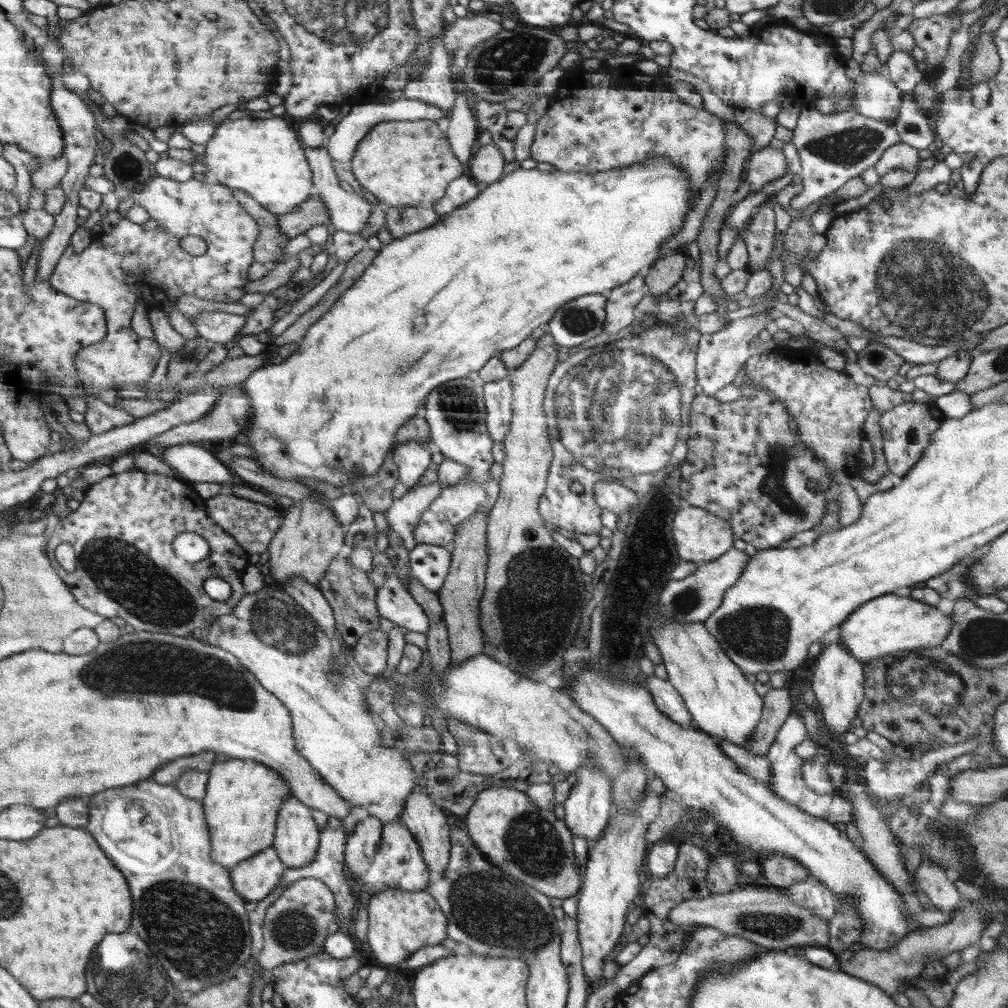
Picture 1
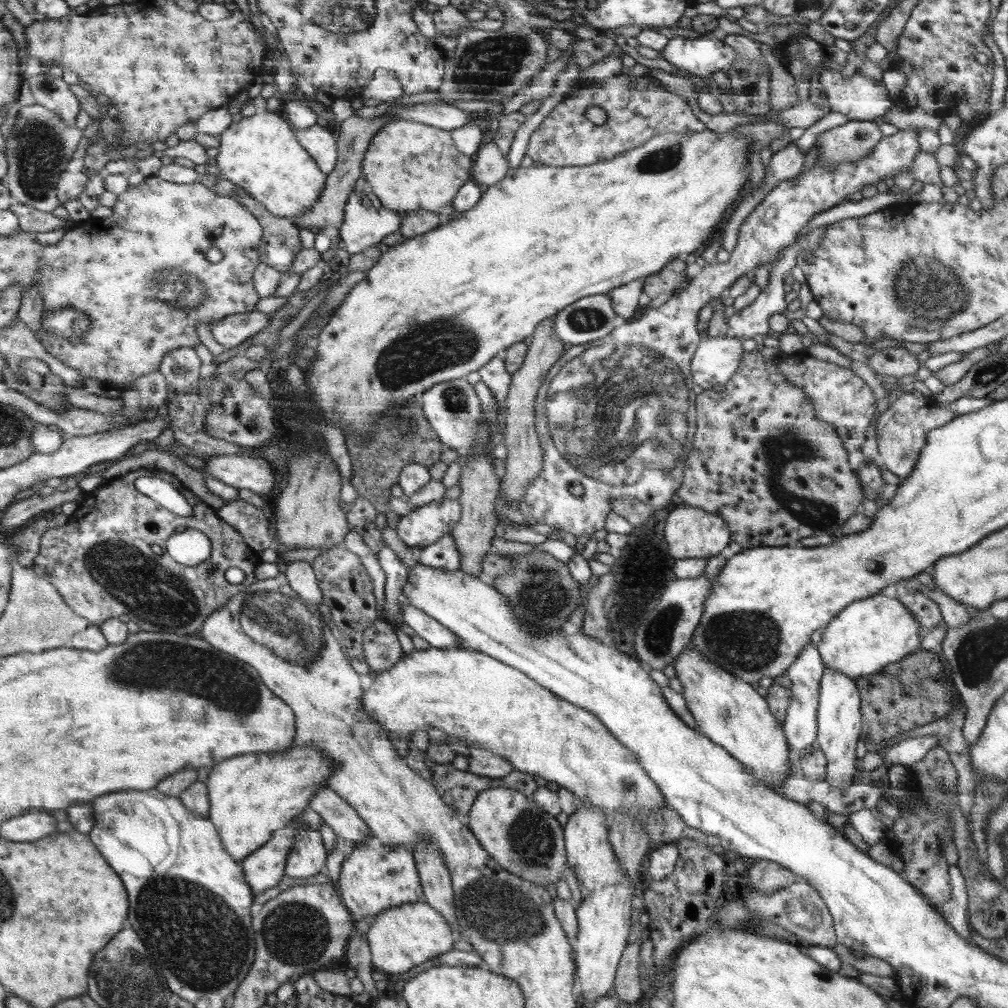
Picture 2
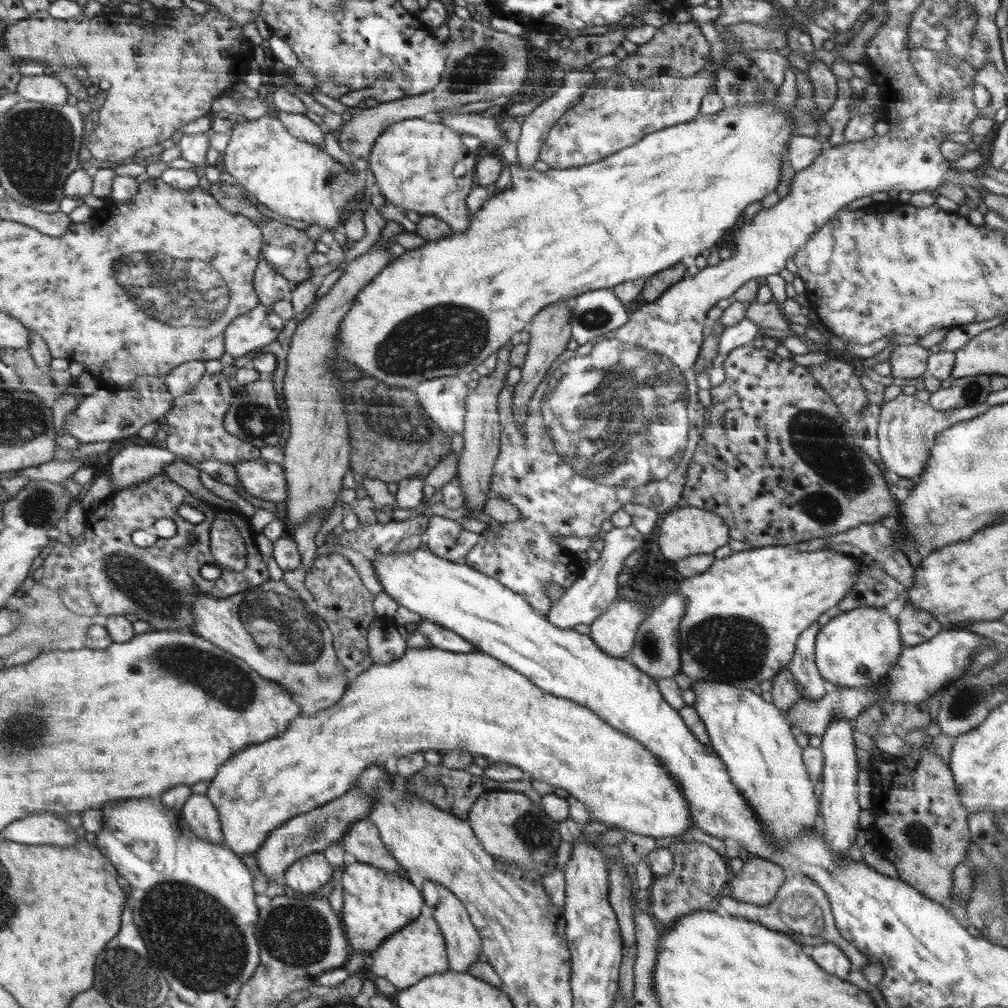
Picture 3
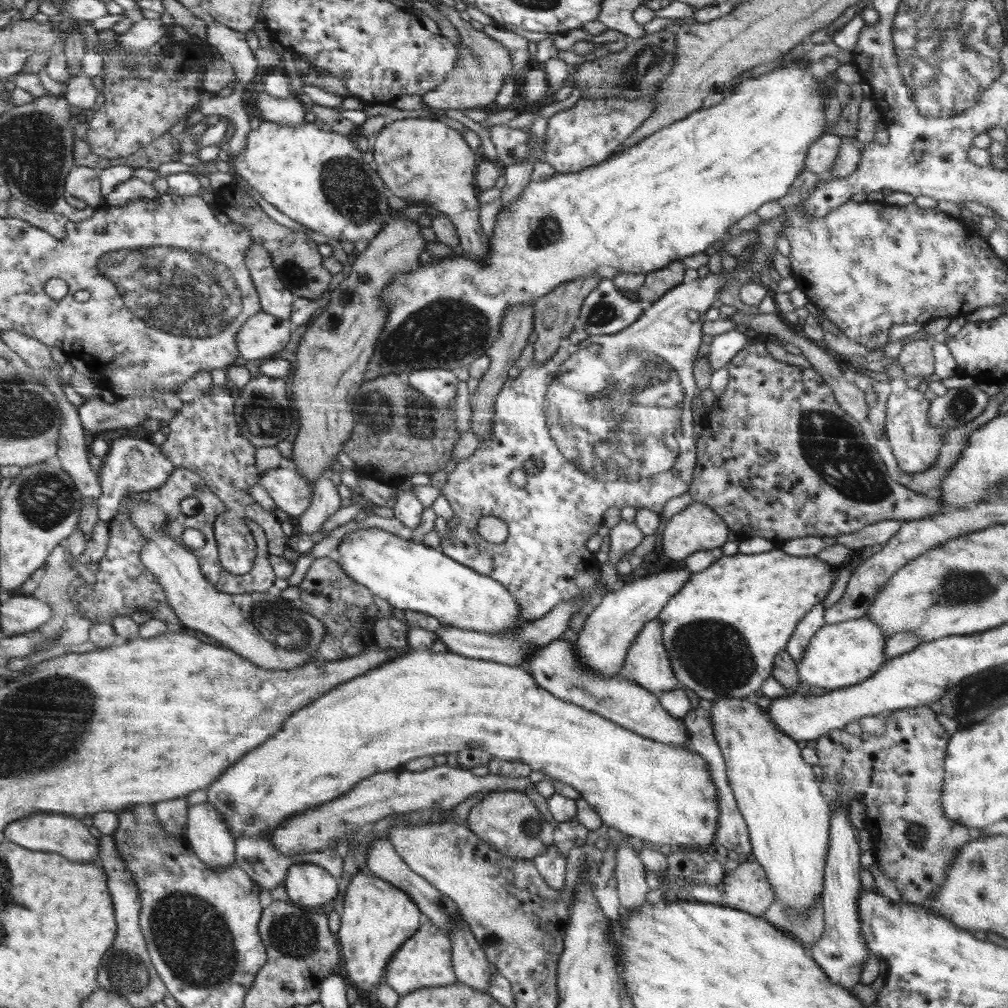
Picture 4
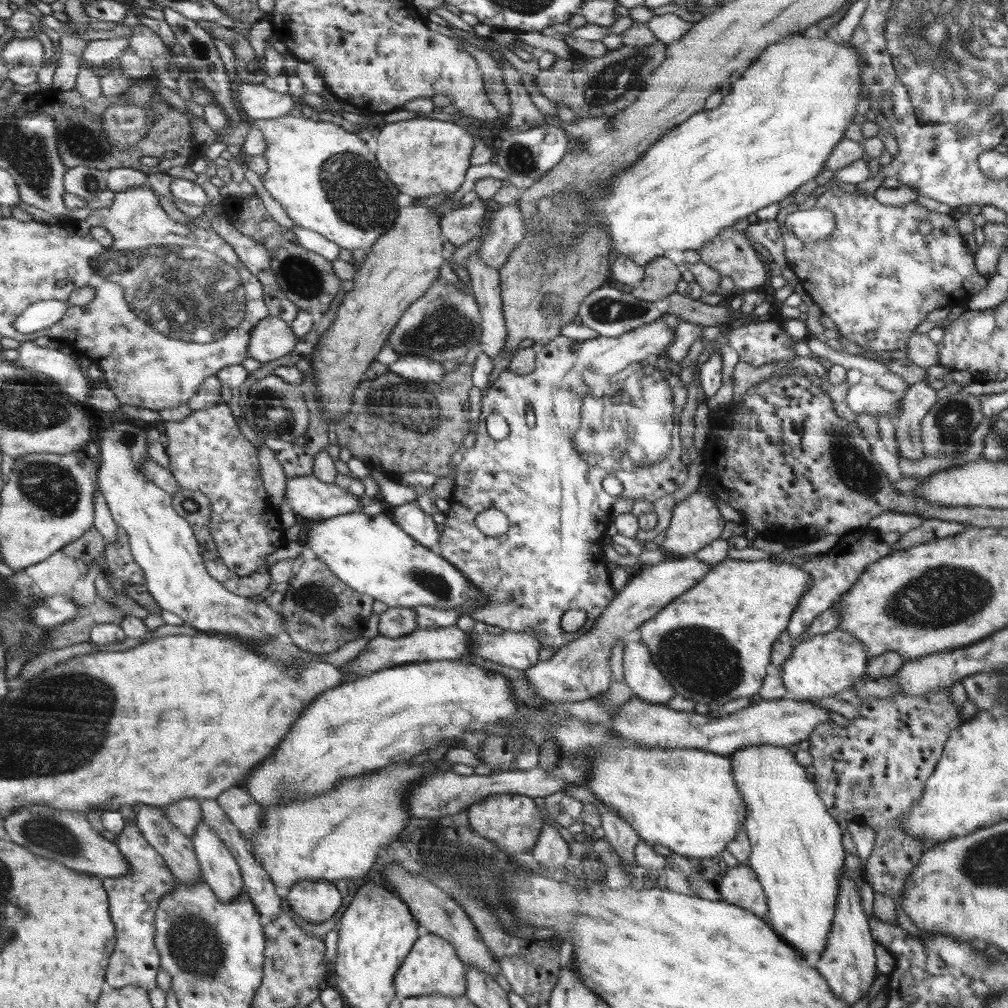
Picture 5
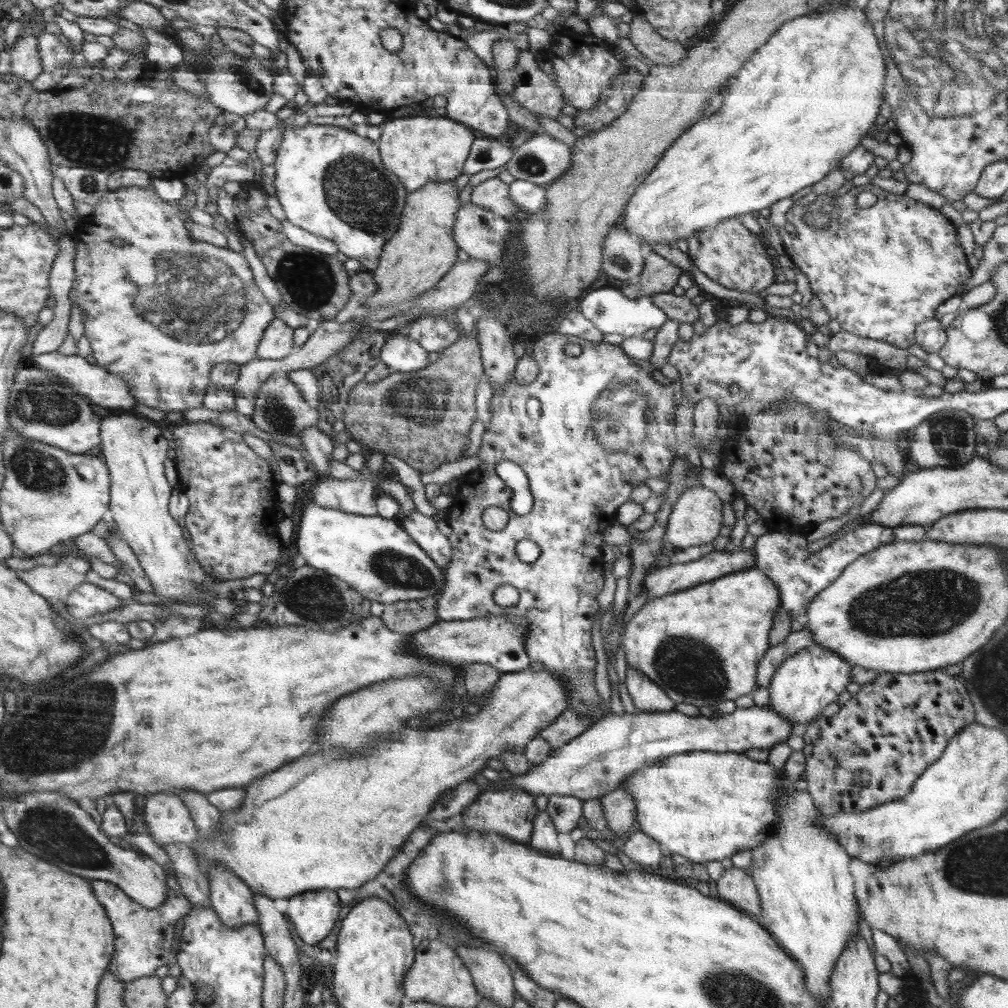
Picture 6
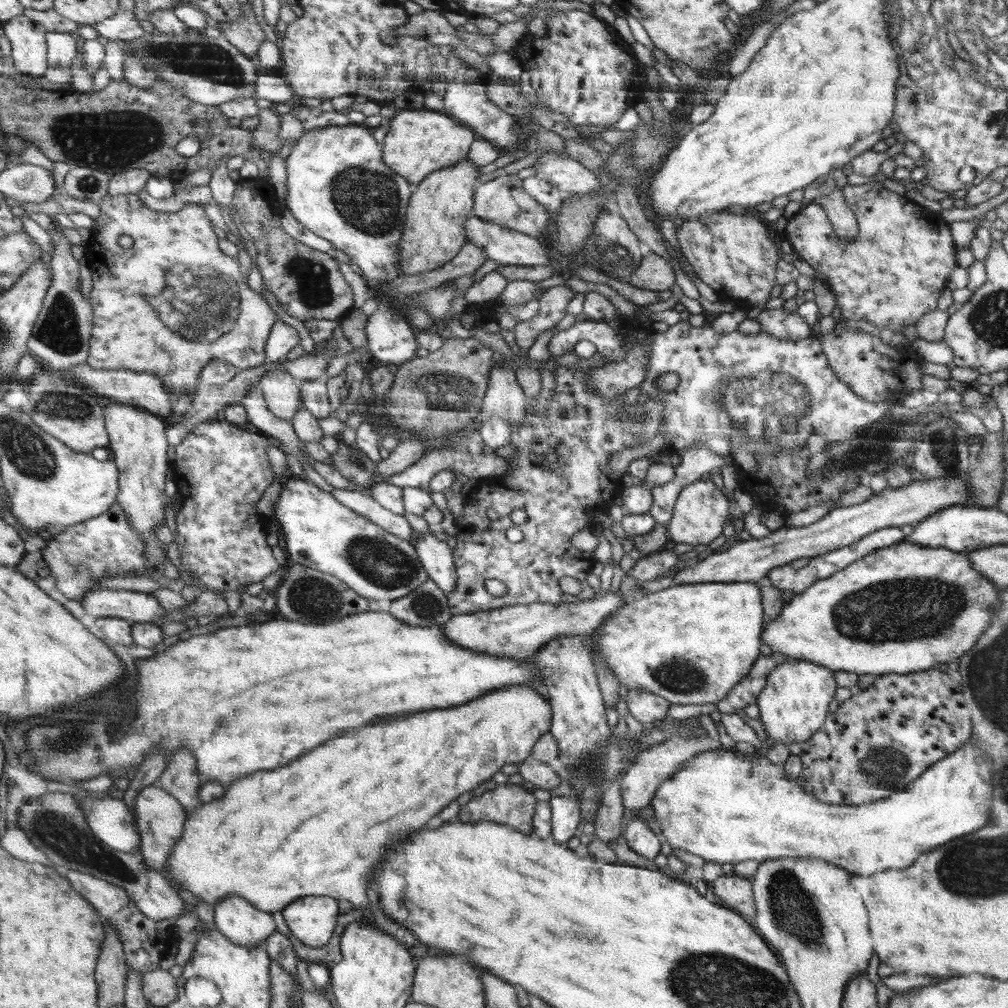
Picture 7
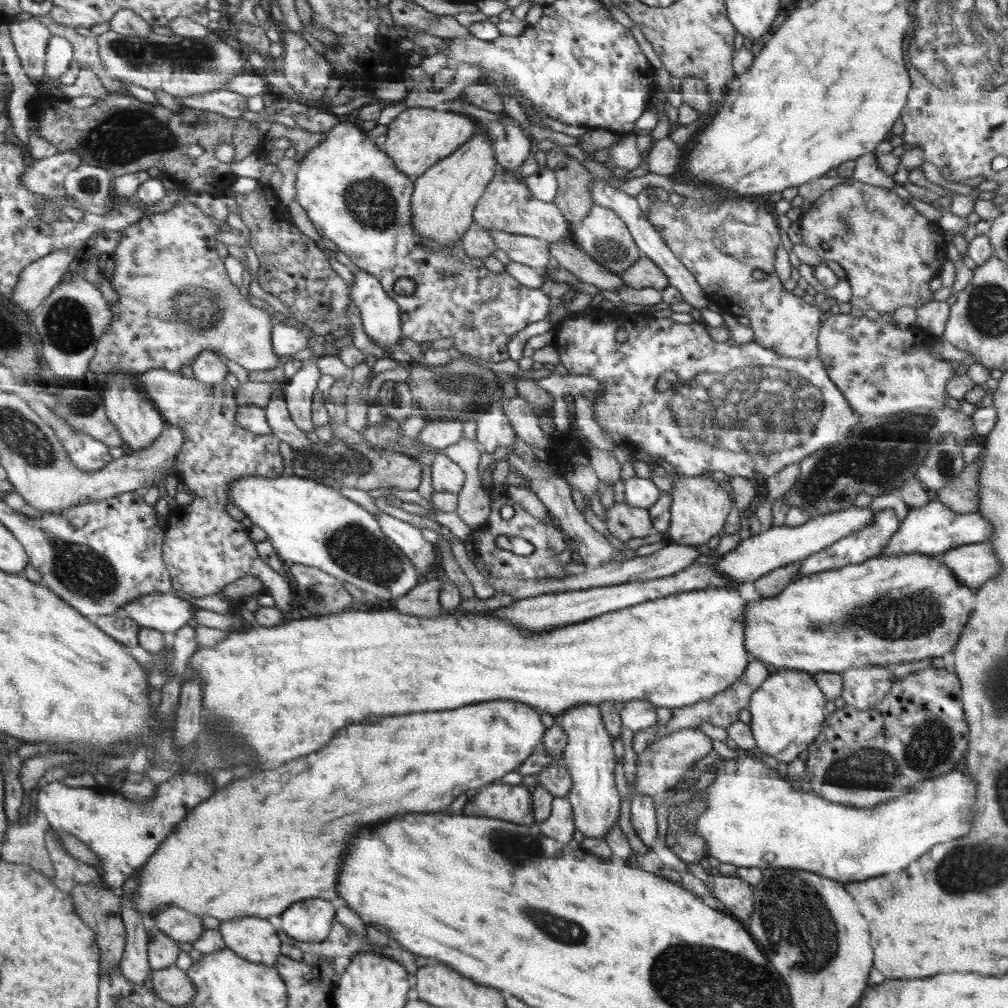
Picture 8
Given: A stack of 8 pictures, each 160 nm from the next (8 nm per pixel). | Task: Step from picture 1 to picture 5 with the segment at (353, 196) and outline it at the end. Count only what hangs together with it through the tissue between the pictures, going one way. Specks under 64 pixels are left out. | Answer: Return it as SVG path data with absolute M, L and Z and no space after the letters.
M242 82L236 96L241 104L240 111L254 120L287 116L292 108L299 105L299 100L288 93L279 93L278 90L268 89L262 84Z

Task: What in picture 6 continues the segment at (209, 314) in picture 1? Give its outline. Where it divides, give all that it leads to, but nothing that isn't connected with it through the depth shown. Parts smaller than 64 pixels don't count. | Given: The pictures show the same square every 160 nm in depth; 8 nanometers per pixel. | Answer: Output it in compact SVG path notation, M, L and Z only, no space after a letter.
M276 317L276 322L268 327L268 334L264 334L264 342L259 342L260 350L256 349L256 356L265 359L286 358L295 348L293 344L293 328Z

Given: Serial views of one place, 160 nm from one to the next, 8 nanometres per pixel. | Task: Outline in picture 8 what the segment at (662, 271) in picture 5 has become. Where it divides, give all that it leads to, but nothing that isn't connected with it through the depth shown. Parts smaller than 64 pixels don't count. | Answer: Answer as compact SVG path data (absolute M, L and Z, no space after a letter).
M644 256L640 257L622 273L621 280L625 283L625 286L636 288L636 290L656 288L660 291L669 287L668 278L666 278L664 272L658 268L656 263Z

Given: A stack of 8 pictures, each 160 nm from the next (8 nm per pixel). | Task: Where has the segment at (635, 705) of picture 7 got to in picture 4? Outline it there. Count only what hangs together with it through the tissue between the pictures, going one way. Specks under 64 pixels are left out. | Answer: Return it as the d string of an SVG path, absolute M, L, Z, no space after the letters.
M658 617L655 621L645 625L639 636L635 638L635 642L626 654L626 661L623 667L628 680L638 683L653 693L662 694L679 688L679 679L675 674L668 650L665 649L662 622L658 620Z

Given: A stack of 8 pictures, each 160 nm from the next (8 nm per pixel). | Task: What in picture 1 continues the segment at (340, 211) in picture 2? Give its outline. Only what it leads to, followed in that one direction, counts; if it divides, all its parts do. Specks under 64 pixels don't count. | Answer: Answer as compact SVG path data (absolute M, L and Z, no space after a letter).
M313 196L304 201L300 208L294 209L291 213L279 215L278 219L279 231L291 239L304 234L311 226L326 225L329 221L329 214L321 197Z

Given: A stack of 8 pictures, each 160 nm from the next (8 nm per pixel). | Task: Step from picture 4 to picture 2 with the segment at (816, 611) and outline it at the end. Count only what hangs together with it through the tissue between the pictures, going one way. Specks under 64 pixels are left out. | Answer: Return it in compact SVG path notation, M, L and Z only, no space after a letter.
M808 644L785 674L792 681L792 698L782 725L786 732L787 742L790 743L792 768L798 766L797 762L802 758L804 749L818 737L819 688L825 667L819 650L814 645Z

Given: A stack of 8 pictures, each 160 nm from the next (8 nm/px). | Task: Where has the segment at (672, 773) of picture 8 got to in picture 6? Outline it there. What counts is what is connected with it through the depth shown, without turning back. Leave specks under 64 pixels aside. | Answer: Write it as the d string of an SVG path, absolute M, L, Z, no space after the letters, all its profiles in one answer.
M620 785L603 797L599 797L599 801L607 822L607 830L614 832L618 837L626 834L637 815L633 796Z

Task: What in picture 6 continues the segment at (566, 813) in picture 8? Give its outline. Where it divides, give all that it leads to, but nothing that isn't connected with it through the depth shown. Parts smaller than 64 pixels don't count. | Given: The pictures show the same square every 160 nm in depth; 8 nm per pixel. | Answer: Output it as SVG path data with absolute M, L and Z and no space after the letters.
M552 795L548 799L546 812L550 815L558 832L571 832L583 816L583 799L570 795Z

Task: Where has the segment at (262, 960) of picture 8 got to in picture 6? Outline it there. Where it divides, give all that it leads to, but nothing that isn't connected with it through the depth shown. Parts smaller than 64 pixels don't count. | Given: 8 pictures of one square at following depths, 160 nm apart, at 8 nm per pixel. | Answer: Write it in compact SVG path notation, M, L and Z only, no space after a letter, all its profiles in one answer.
M224 865L209 868L211 907L228 927L239 927L244 923L258 924L251 888Z

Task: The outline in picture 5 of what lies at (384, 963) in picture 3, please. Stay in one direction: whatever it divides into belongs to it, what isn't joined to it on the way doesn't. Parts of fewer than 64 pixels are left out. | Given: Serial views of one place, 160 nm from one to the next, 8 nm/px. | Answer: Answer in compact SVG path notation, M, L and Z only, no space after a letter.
M428 933L420 936L416 943L416 950L408 954L408 962L404 962L404 970L396 974L396 998L401 1002L409 997L430 996L466 996L467 967L458 956L458 952L451 942L440 938L440 935Z

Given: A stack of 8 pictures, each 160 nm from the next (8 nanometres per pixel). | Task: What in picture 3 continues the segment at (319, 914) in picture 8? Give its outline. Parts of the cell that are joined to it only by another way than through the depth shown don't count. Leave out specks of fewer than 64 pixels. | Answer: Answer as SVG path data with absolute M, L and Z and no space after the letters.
M323 852L299 858L284 874L287 886L302 894L316 894L332 876L332 868Z

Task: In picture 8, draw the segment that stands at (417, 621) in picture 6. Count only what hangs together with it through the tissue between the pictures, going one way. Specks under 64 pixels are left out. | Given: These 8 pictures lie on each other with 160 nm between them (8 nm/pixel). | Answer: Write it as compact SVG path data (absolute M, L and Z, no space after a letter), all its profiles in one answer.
M437 577L421 580L402 598L396 598L395 611L416 617L438 618L442 609L439 604L442 583L443 581Z

